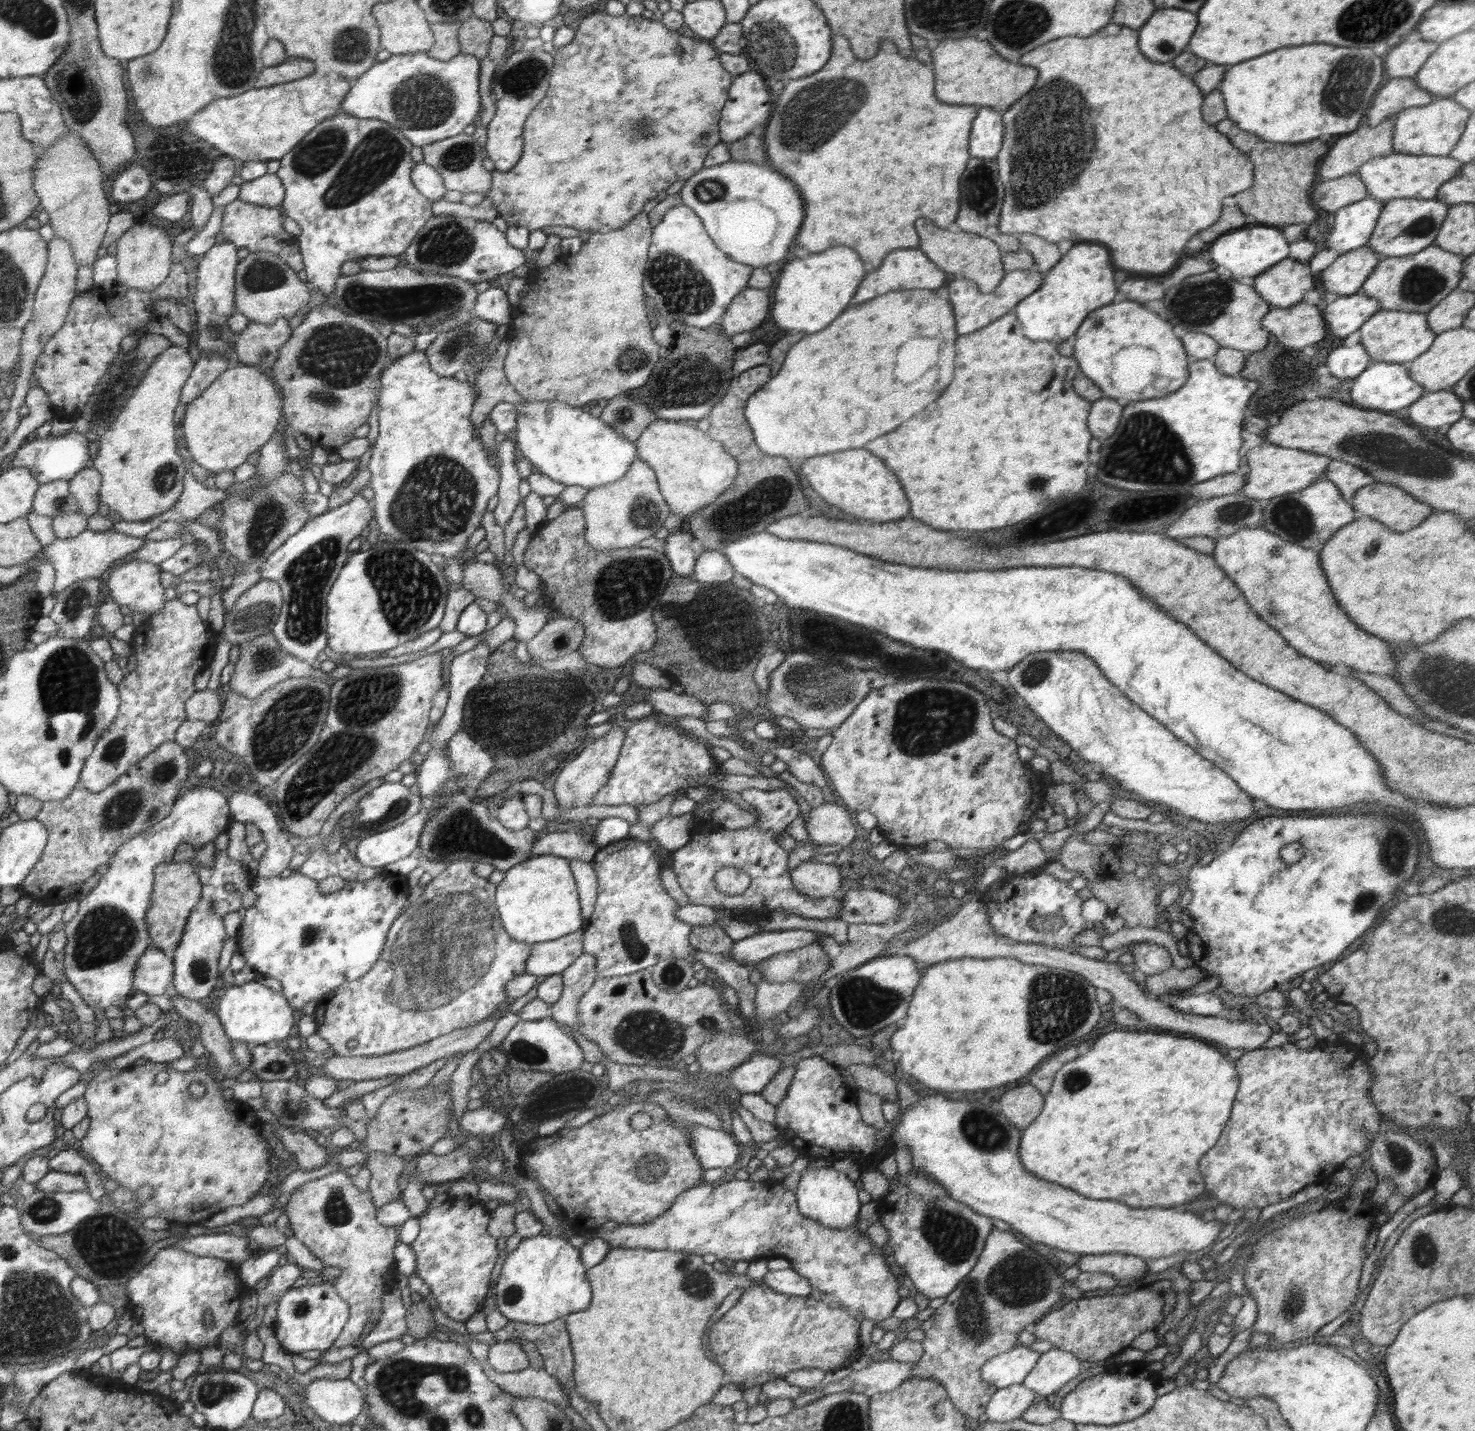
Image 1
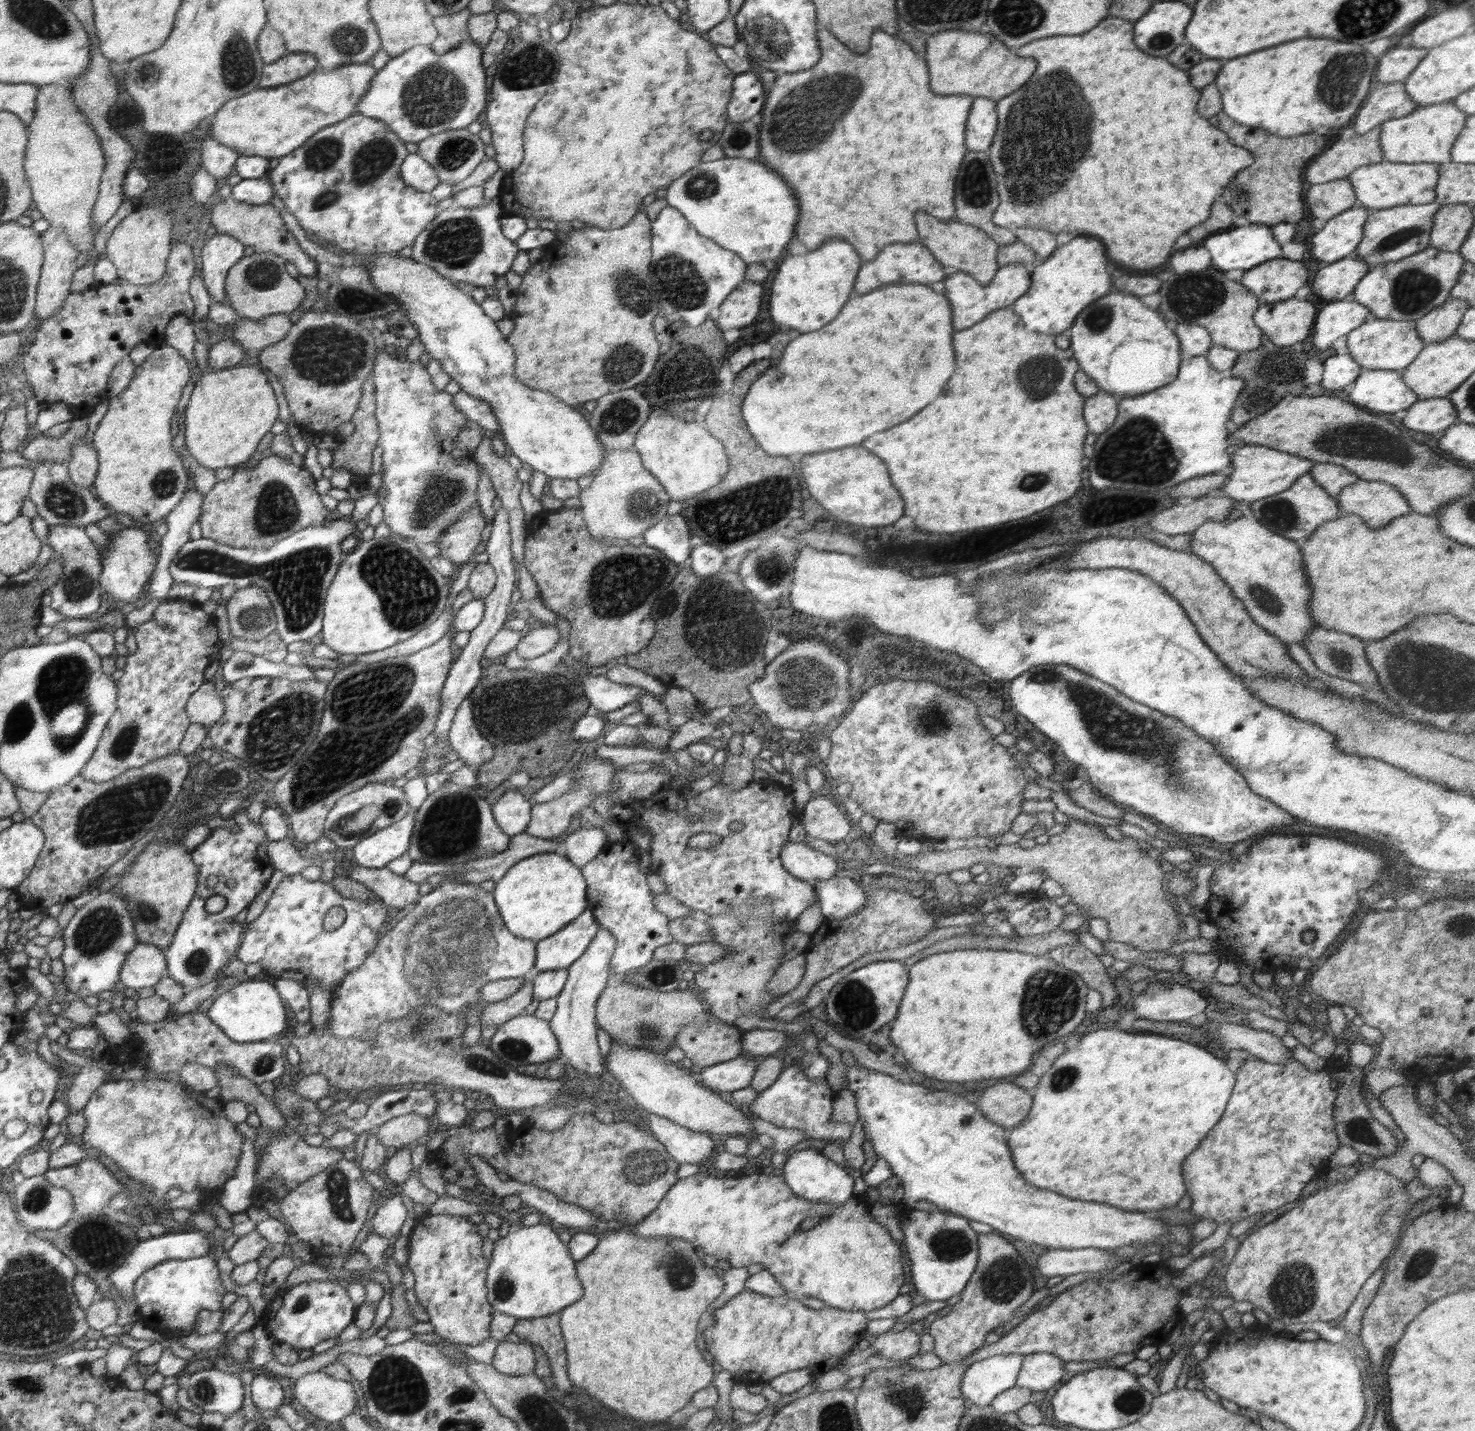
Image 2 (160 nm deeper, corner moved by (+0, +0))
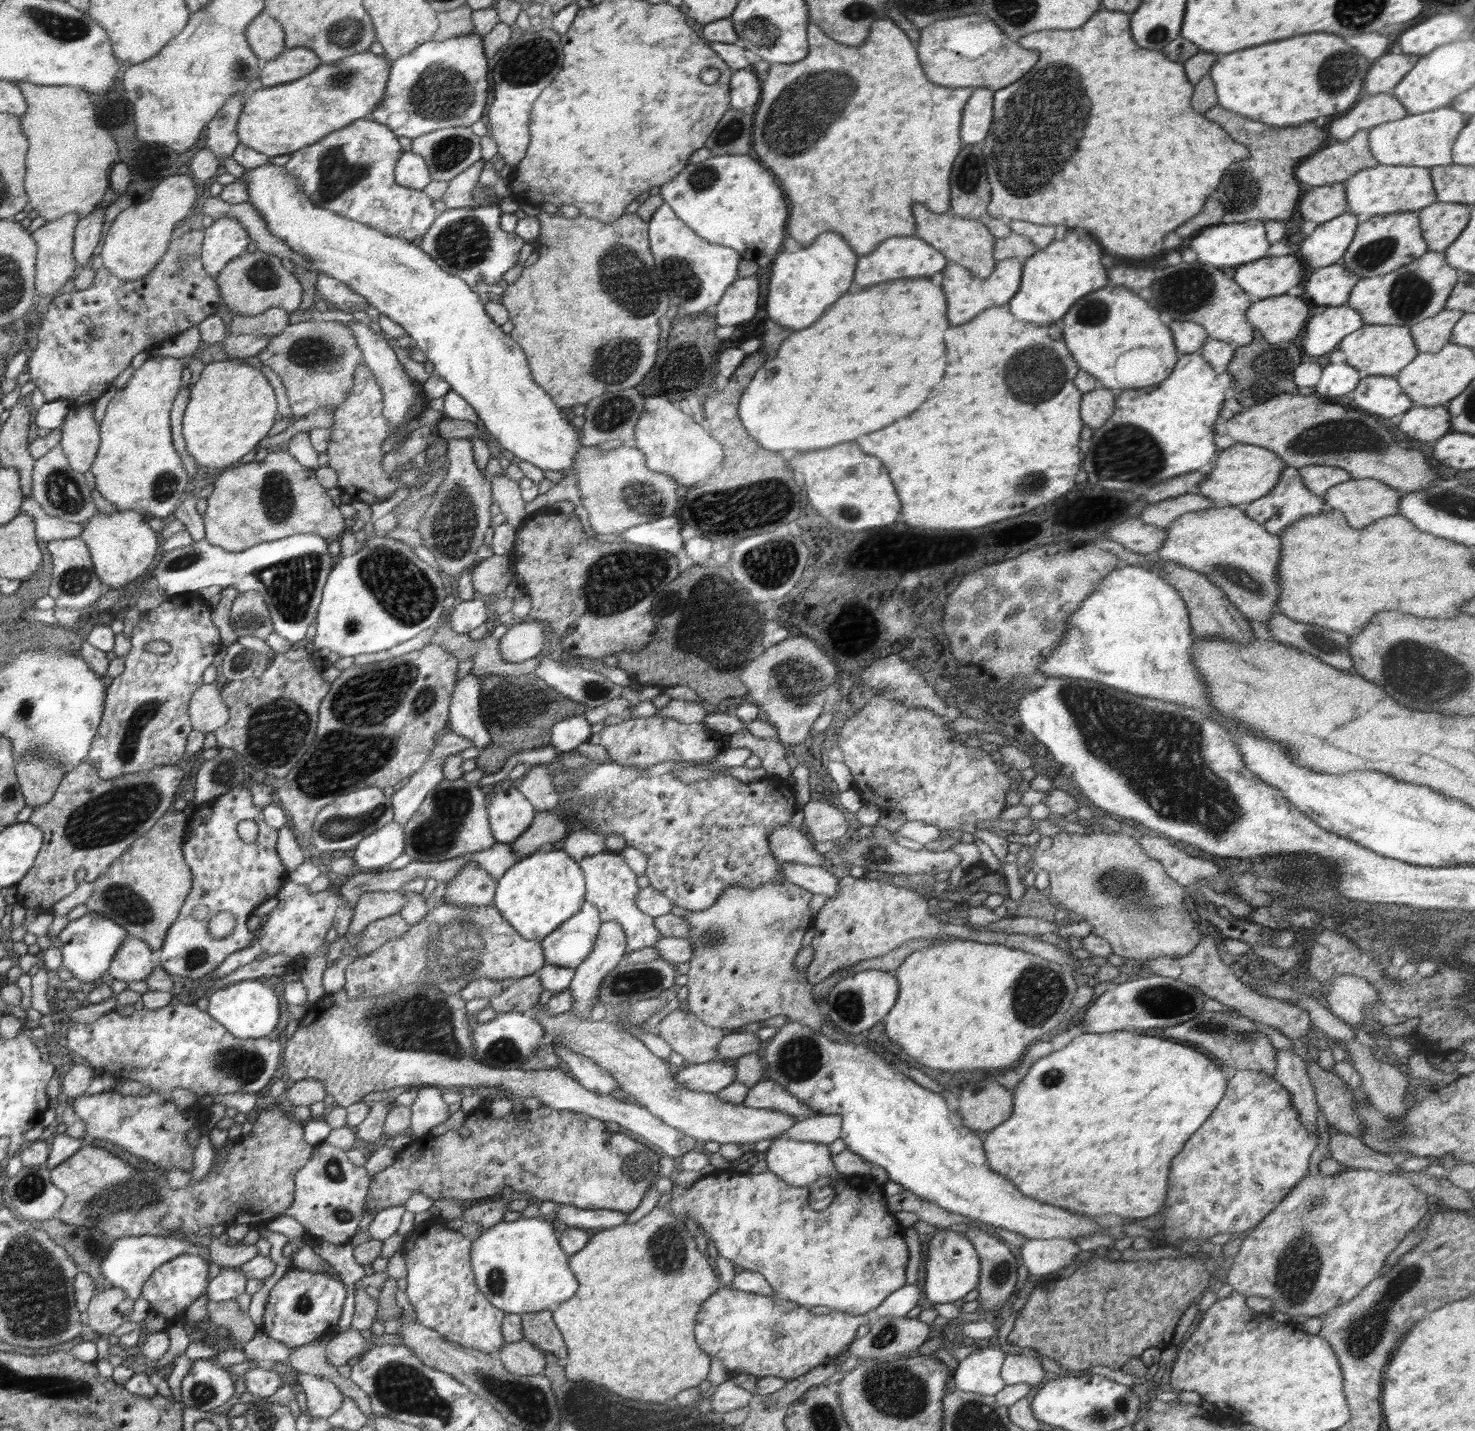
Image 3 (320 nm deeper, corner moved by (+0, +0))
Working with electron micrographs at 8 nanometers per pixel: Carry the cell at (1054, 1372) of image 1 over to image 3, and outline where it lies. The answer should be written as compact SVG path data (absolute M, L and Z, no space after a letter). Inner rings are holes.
M1011 1353L1005 1355L1001 1370L1006 1385L1037 1385L1043 1381L1045 1373L1038 1359Z

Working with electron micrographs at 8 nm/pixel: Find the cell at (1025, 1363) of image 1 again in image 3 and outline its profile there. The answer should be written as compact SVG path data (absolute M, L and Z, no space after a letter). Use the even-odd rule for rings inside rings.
M997 1345L969 1354L958 1363L951 1378L956 1389L995 1396L1007 1386L1001 1376L1005 1355Z

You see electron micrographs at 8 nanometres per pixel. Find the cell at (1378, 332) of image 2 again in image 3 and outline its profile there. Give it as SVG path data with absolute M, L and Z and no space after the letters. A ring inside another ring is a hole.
M1365 324L1360 330L1344 336L1338 349L1346 356L1345 363L1356 369L1360 378L1373 375L1395 377L1419 354L1411 327L1390 324Z

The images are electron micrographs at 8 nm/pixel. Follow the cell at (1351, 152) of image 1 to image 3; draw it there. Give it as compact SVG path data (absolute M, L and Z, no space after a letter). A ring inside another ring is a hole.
M1360 130L1356 132L1352 138L1345 141L1334 141L1324 150L1320 149L1319 152L1310 155L1302 160L1295 168L1295 178L1308 185L1308 188L1320 187L1334 183L1344 183L1351 176L1357 172L1364 170L1368 167L1374 167L1379 162L1370 153L1368 147L1369 130Z

